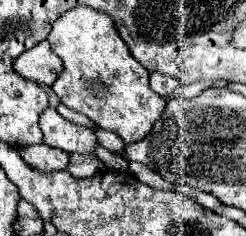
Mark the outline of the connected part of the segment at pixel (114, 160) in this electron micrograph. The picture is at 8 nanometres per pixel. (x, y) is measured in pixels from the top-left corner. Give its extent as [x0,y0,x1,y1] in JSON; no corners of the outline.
[95,145,128,172]

